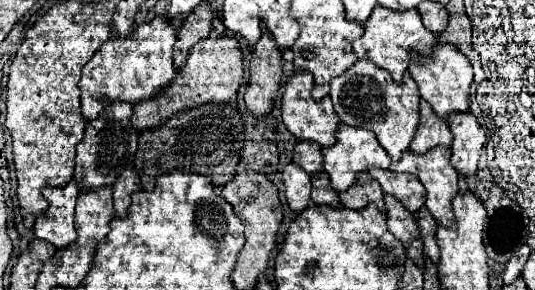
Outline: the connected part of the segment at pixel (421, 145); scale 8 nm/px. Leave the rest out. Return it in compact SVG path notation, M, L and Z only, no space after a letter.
M421 99L421 119L419 119L419 127L415 133L415 139L411 141L411 153L423 155L427 151L431 151L433 147L451 147L453 135L449 131L449 125L445 119L437 117L431 109L431 105L427 105L427 101Z

